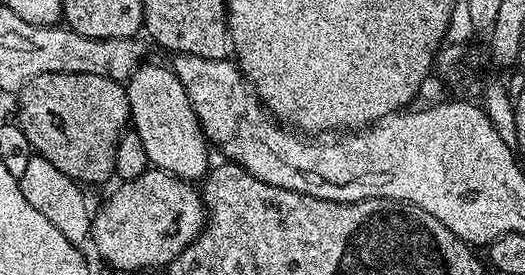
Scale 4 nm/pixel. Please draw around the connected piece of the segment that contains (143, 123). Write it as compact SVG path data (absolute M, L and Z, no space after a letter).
M141 64L139 70L126 81L126 90L130 123L138 137L142 137L149 164L155 170L169 171L182 179L203 180L210 170L210 144L204 135L204 126L190 105L190 97L186 97L186 89L182 89L182 81L178 81L171 68L166 65Z

